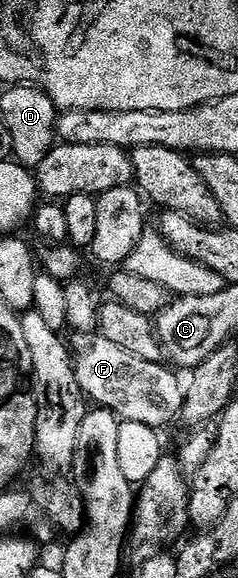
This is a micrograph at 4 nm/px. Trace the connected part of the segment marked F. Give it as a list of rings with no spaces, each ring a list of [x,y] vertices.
[[[94,337],[94,341],[75,357],[79,387],[94,406],[111,410],[122,421],[147,423],[147,427],[158,431],[181,417],[185,385],[172,368],[164,369],[164,364],[139,359],[139,355],[123,351],[123,347],[111,343],[111,339],[106,337]]]

